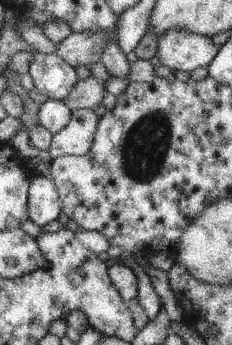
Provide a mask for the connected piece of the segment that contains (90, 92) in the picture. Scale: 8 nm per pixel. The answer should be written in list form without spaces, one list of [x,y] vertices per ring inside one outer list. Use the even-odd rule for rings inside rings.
[[[91,76],[79,80],[63,102],[72,112],[76,109],[95,110],[103,103],[106,94],[104,82]]]

